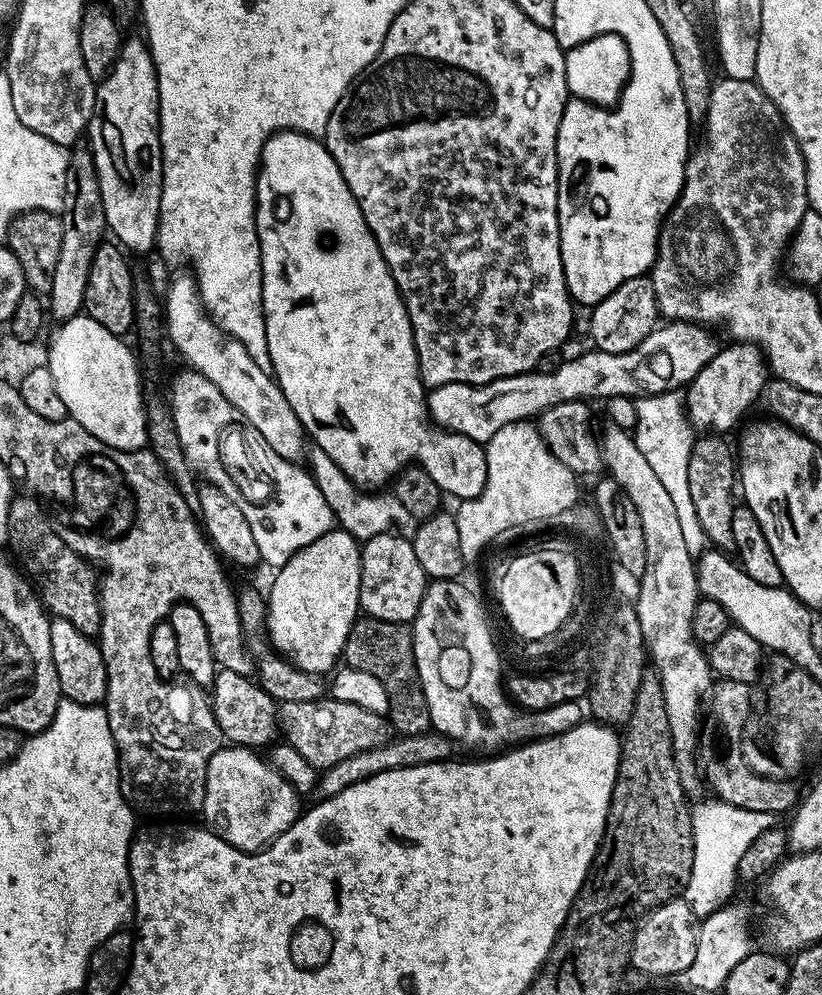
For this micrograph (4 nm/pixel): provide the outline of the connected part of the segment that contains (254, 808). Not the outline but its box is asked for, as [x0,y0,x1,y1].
[202,746,302,852]

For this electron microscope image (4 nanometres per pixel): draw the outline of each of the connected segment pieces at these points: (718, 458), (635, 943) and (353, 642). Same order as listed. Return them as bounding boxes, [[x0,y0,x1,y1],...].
[[688,434,738,554],[631,898,698,978],[342,615,432,736]]

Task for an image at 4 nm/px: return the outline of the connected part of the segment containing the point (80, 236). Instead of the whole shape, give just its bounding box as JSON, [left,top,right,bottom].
[46,146,108,322]

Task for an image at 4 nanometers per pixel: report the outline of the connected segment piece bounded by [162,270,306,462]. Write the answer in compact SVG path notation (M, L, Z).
M184 270L169 282L168 297L165 295L162 300L162 315L167 339L172 339L173 346L185 360L183 363L214 383L226 401L248 420L250 428L258 431L265 439L265 445L270 451L286 460L303 461L306 456L306 433L298 414L294 414L290 402L286 402L286 394L282 394L275 379L265 368L258 366L250 354L246 354L246 346L242 346L242 342L222 331L212 321L200 301L196 277L191 271Z

